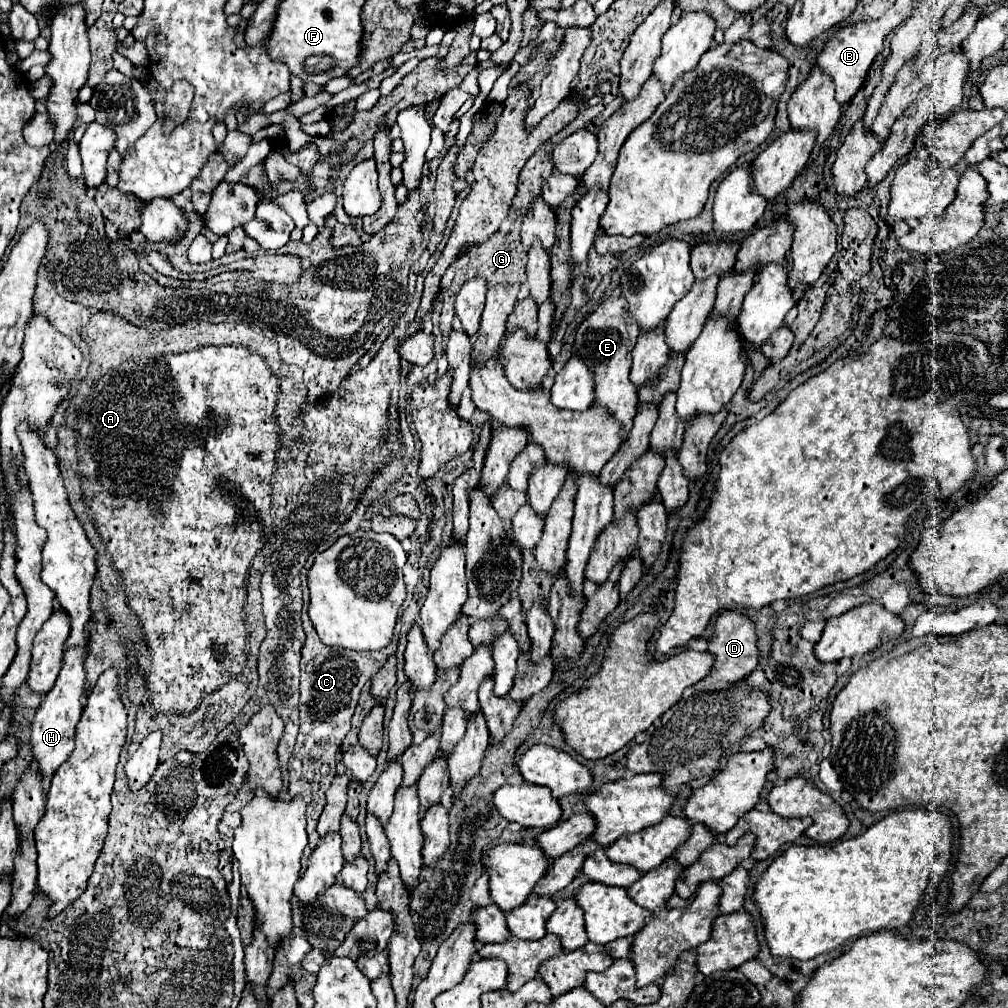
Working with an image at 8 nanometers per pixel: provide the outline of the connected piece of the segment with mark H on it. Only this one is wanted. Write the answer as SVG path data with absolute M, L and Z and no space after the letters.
M75 647L65 651L63 667L55 681L55 687L47 693L45 701L41 701L33 721L31 721L31 735L29 735L29 749L33 761L37 763L37 771L43 775L43 781L51 781L53 773L67 761L73 751L75 739L75 725L83 713L83 693L85 693L85 659L89 657L89 649Z

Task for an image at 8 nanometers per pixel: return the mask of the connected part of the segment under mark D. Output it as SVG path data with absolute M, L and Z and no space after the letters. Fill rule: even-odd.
M723 611L715 621L715 631L709 639L707 653L713 655L713 667L709 675L695 685L697 691L721 691L727 689L729 685L743 681L757 665L757 635L751 619L735 611Z

